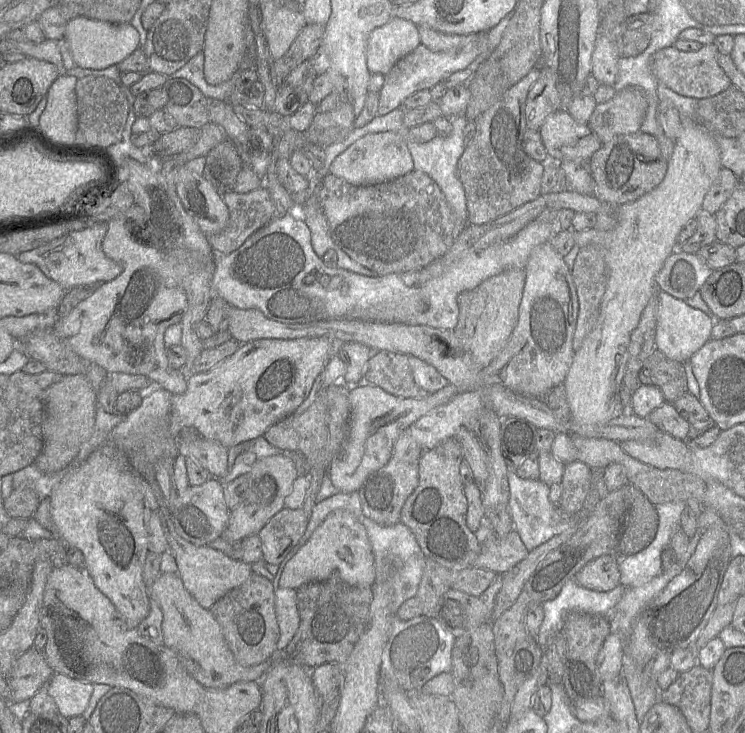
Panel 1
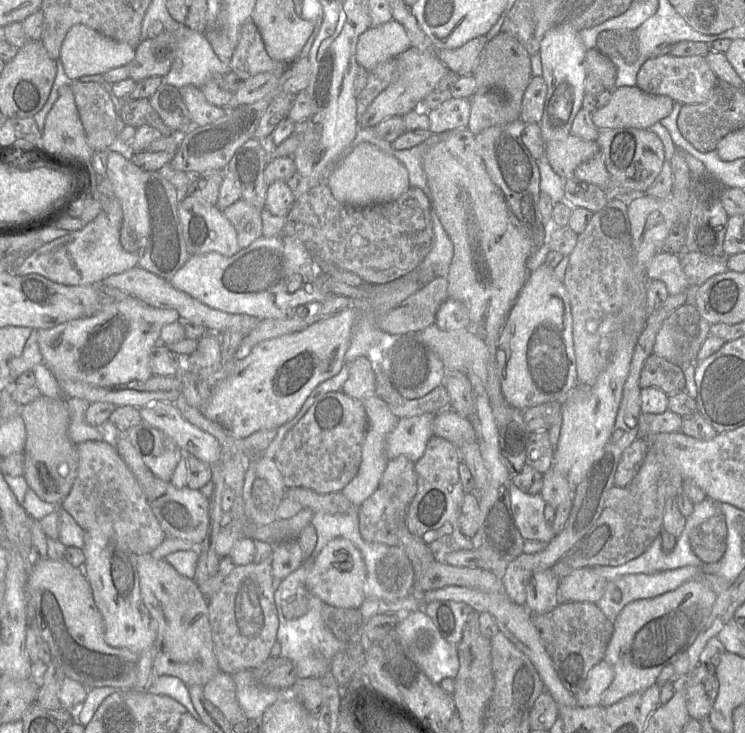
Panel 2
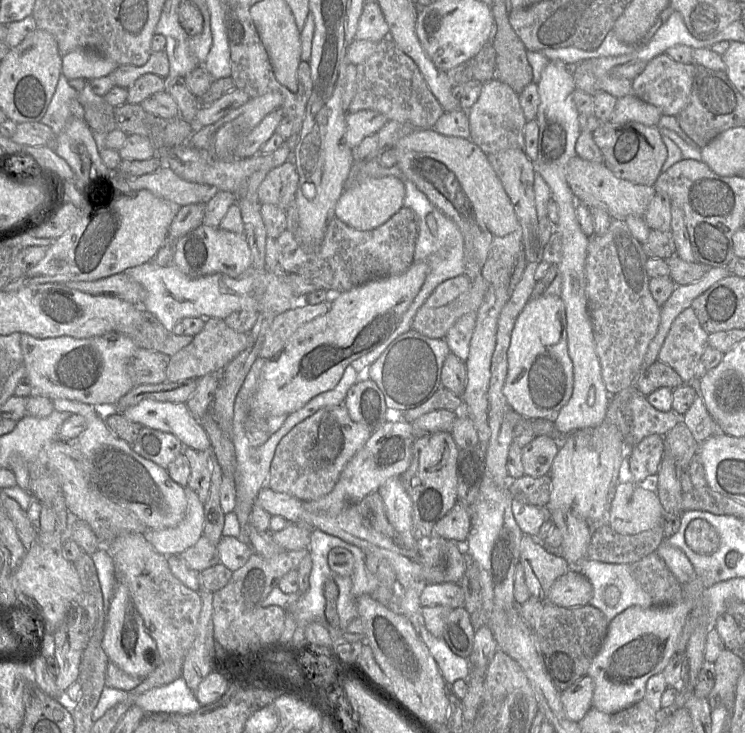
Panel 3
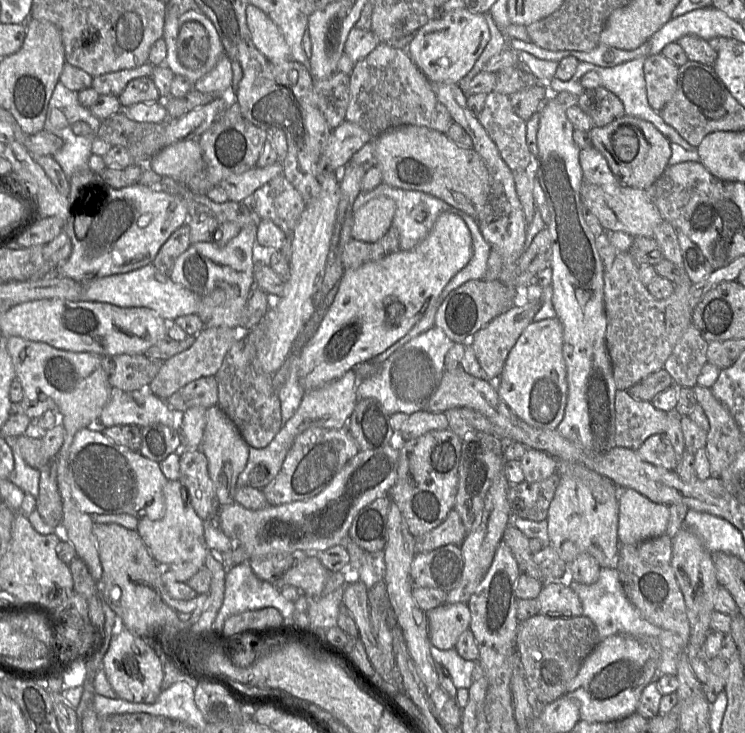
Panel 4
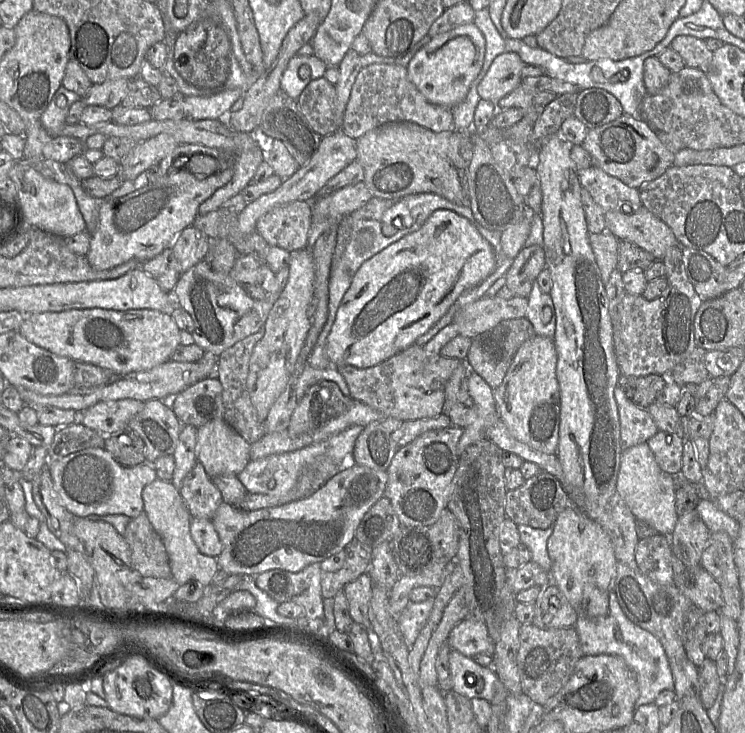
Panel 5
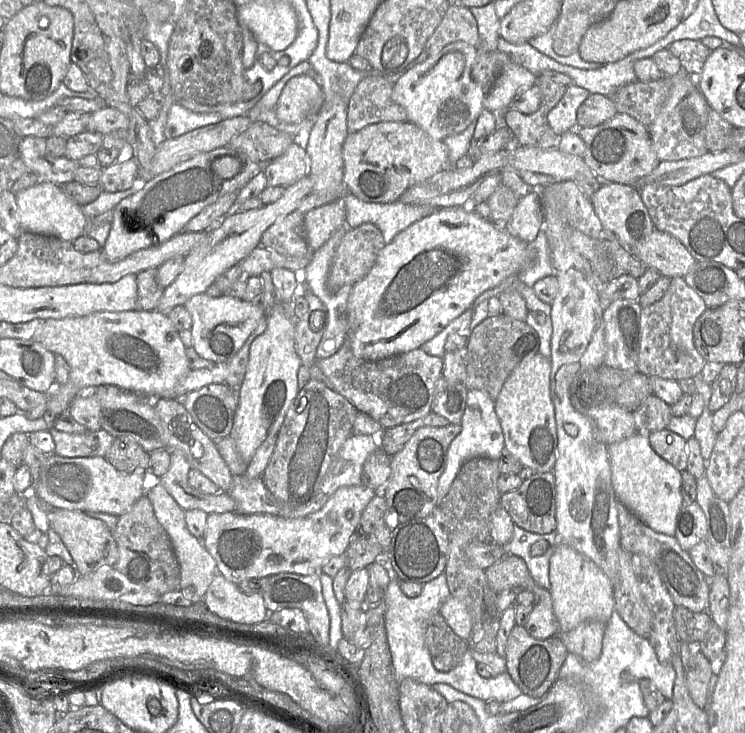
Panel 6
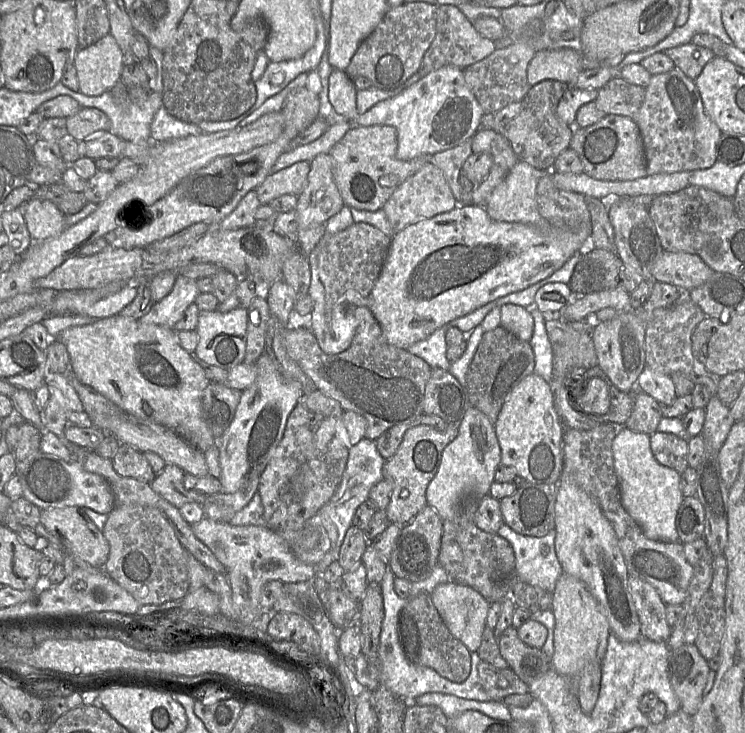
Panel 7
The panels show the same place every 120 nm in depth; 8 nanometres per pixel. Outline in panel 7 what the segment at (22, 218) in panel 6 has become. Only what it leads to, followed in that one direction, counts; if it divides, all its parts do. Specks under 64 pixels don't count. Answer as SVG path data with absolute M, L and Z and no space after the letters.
M33 197L22 207L33 241L58 236L65 228L65 215L49 200Z

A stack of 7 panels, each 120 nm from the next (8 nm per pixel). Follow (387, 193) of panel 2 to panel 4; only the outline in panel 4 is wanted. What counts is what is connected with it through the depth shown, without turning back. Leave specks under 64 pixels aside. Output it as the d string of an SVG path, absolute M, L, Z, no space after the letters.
M386 196L369 200L353 215L352 237L377 242L390 228L395 210L395 202Z

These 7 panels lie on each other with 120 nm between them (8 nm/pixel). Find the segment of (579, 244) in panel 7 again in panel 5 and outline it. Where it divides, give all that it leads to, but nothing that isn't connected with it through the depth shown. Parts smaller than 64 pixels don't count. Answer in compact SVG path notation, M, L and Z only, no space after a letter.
M437 209L433 211L418 230L405 235L387 248L364 261L353 274L351 285L343 296L341 304L337 310L335 322L327 337L326 353L330 360L330 365L335 367L351 365L359 368L368 368L375 366L412 346L420 336L427 333L439 321L464 291L482 282L493 272L496 265L497 257L492 246L467 218L449 209Z

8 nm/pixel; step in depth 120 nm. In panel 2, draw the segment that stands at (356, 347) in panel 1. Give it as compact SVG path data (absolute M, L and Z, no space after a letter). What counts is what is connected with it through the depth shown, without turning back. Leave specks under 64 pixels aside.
M360 356L348 363L349 375L342 391L355 399L363 401L375 395L375 364L368 356Z

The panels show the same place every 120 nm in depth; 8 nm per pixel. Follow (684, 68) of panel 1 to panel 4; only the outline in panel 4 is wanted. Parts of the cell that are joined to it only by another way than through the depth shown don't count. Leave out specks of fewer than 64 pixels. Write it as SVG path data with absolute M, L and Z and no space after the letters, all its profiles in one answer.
M662 54L649 56L644 63L646 95L652 109L660 112L677 88L679 67Z

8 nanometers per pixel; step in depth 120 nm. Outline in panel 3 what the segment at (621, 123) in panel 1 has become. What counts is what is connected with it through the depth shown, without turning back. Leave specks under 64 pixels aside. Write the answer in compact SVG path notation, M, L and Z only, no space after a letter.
M629 94L617 99L609 122L638 122L647 126L657 126L661 117L662 113L656 106L646 103L634 94Z

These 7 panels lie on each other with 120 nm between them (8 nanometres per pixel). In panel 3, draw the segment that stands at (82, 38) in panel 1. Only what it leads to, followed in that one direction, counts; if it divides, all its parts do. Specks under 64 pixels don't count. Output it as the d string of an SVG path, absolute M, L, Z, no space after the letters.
M77 49L62 57L61 70L68 80L74 78L93 80L109 75L117 67L115 62L96 51Z

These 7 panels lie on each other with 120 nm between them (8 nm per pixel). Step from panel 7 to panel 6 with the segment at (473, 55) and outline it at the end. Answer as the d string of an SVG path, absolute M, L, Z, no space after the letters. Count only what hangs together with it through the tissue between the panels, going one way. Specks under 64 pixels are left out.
M448 6L448 9L433 34L427 40L424 48L427 50L426 58L441 51L446 45L453 42L465 42L476 48L480 47L480 37L477 22L471 11L464 6Z

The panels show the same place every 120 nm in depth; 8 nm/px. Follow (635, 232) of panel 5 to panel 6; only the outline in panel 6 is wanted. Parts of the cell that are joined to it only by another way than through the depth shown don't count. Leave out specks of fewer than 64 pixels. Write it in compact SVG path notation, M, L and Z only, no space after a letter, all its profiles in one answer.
M656 228L643 241L635 244L631 252L648 268L668 278L684 277L696 262L677 238Z

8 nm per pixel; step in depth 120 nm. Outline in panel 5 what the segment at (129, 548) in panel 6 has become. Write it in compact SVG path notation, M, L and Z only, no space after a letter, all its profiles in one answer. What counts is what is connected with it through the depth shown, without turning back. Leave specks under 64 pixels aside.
M144 511L130 520L123 536L130 547L132 568L142 577L172 578L165 546Z

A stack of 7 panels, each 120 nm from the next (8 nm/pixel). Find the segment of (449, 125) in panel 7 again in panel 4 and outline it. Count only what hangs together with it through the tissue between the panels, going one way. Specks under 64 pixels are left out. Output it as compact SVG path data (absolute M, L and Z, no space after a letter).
M466 7L457 9L430 20L419 28L407 47L409 57L430 83L455 83L472 69L490 39L490 31L484 13L474 13Z

